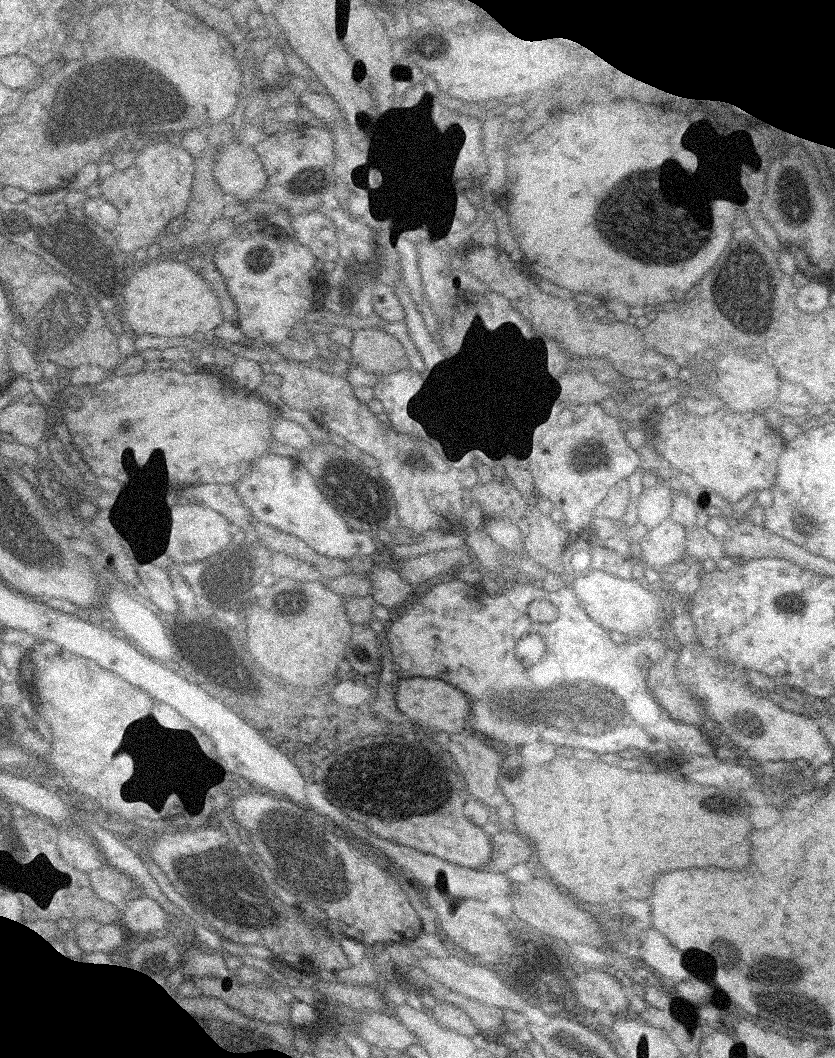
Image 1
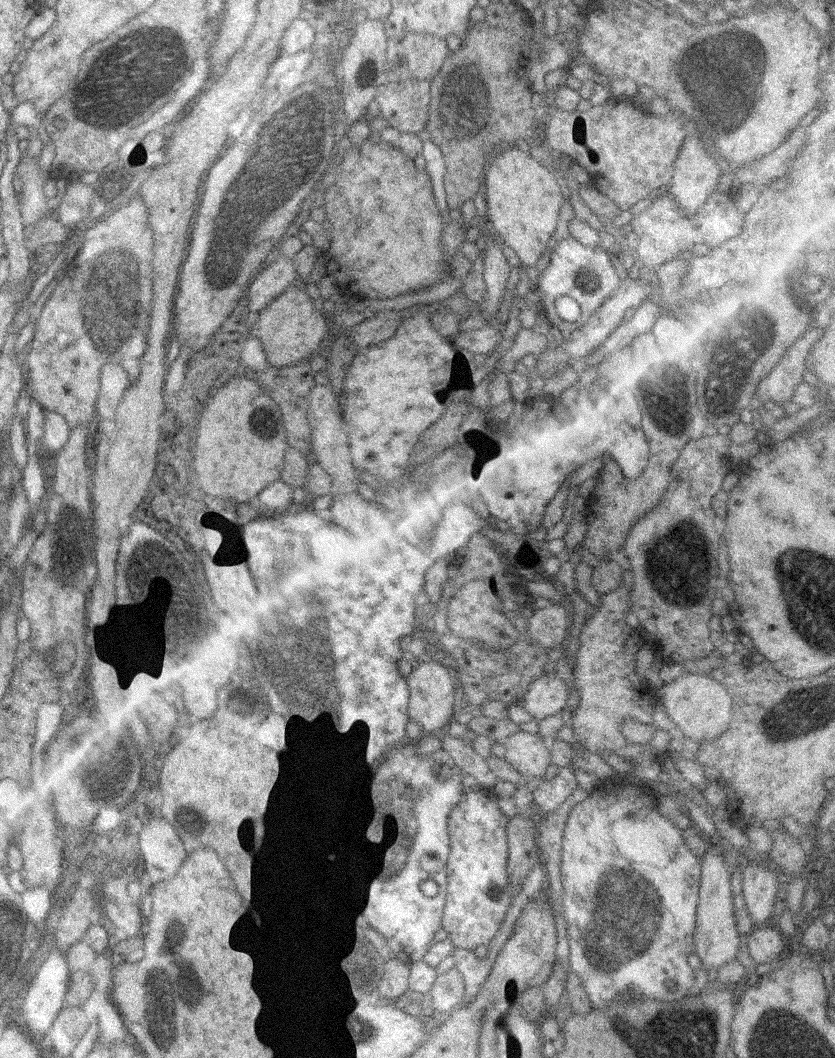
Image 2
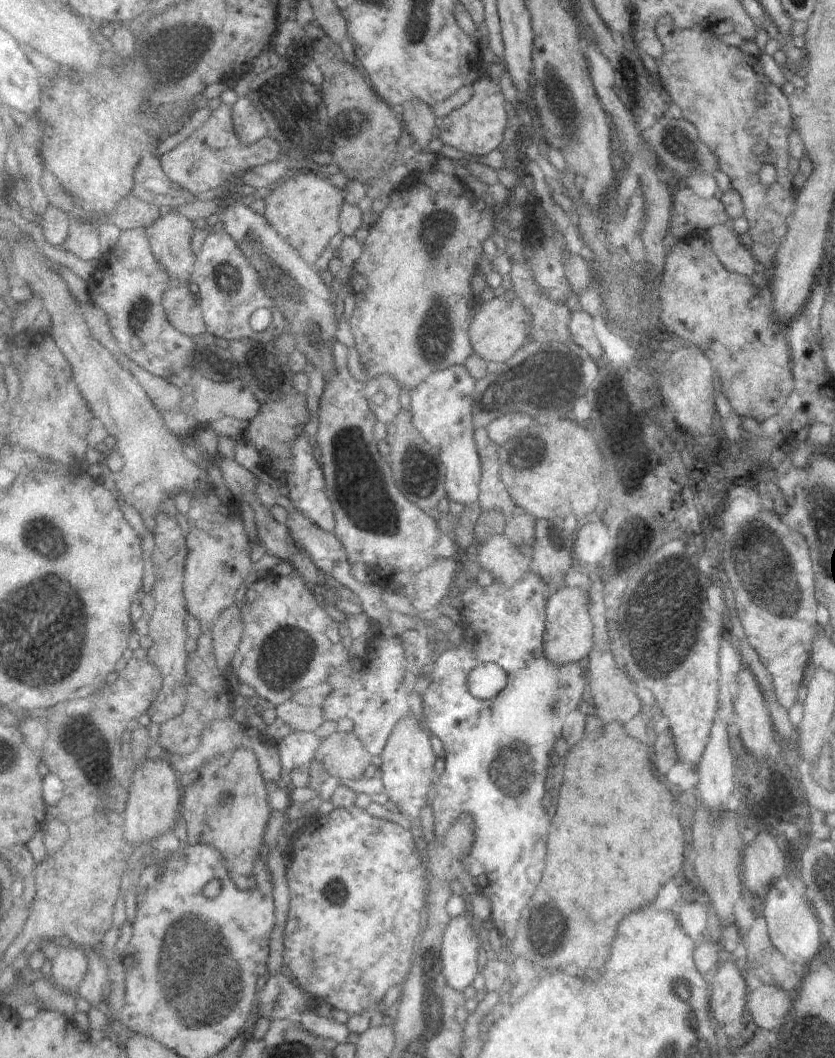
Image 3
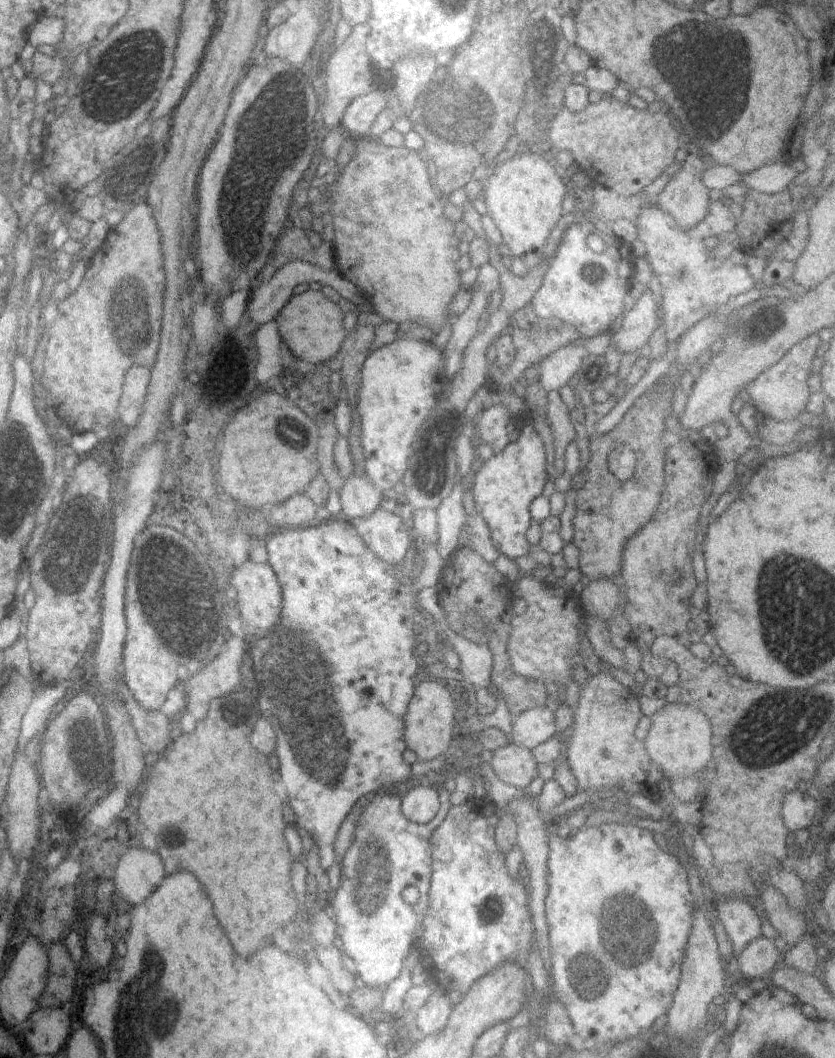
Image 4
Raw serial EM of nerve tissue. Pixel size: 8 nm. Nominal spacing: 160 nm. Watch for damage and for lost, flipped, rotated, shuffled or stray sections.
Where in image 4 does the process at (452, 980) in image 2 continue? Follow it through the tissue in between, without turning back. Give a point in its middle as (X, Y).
(433, 1017)

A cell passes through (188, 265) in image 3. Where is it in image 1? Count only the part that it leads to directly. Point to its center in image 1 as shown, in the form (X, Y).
(239, 172)

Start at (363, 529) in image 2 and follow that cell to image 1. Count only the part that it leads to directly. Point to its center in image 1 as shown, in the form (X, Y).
(423, 567)

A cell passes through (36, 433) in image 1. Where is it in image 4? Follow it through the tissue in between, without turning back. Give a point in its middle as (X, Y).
(361, 114)

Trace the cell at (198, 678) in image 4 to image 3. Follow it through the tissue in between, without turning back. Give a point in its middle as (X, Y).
(610, 690)

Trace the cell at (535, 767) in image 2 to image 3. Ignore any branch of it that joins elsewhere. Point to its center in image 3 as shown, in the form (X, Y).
(341, 754)

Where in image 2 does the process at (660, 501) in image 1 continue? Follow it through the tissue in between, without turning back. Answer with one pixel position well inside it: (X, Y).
(547, 695)

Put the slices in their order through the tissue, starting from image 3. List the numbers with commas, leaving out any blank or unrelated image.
3, 1, 4, 2

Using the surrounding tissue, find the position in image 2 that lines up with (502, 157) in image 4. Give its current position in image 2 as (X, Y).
(500, 164)

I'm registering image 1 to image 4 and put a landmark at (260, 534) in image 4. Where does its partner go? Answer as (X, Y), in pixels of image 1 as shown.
(358, 675)

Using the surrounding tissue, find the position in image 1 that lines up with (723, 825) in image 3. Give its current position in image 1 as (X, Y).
(564, 929)

